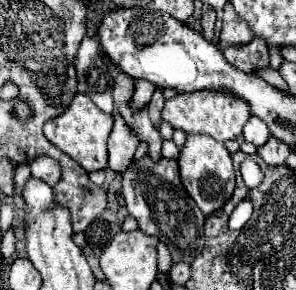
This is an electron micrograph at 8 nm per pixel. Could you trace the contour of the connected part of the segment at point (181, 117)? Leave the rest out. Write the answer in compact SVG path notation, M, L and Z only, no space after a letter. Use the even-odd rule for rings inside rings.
M189 92L167 100L161 118L169 122L173 128L183 130L185 134L207 134L217 142L227 142L231 138L241 136L243 126L251 118L251 112L247 108L247 102L227 92Z

